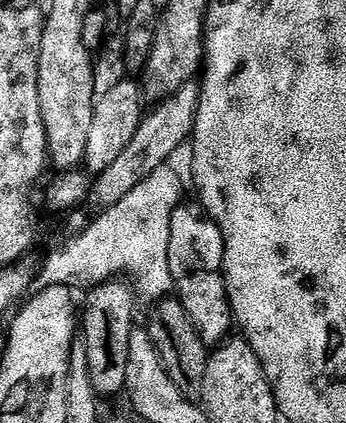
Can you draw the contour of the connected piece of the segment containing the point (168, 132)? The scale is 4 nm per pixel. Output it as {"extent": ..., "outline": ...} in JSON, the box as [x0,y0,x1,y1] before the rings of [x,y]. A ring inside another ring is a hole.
{"extent":[94,80,201,208],"outline":[[[191,80],[160,102],[155,107],[156,111],[153,114],[152,111],[145,113],[144,122],[138,128],[138,132],[134,132],[134,140],[130,140],[130,144],[126,144],[122,156],[118,156],[118,160],[114,160],[114,164],[110,164],[110,168],[106,168],[106,172],[102,172],[95,181],[94,200],[96,198],[100,208],[116,206],[118,200],[122,200],[122,196],[126,196],[126,192],[130,192],[130,188],[142,184],[142,180],[146,180],[146,176],[161,169],[167,163],[164,161],[183,142],[185,145],[191,139],[200,103],[200,92],[201,87]]]}

